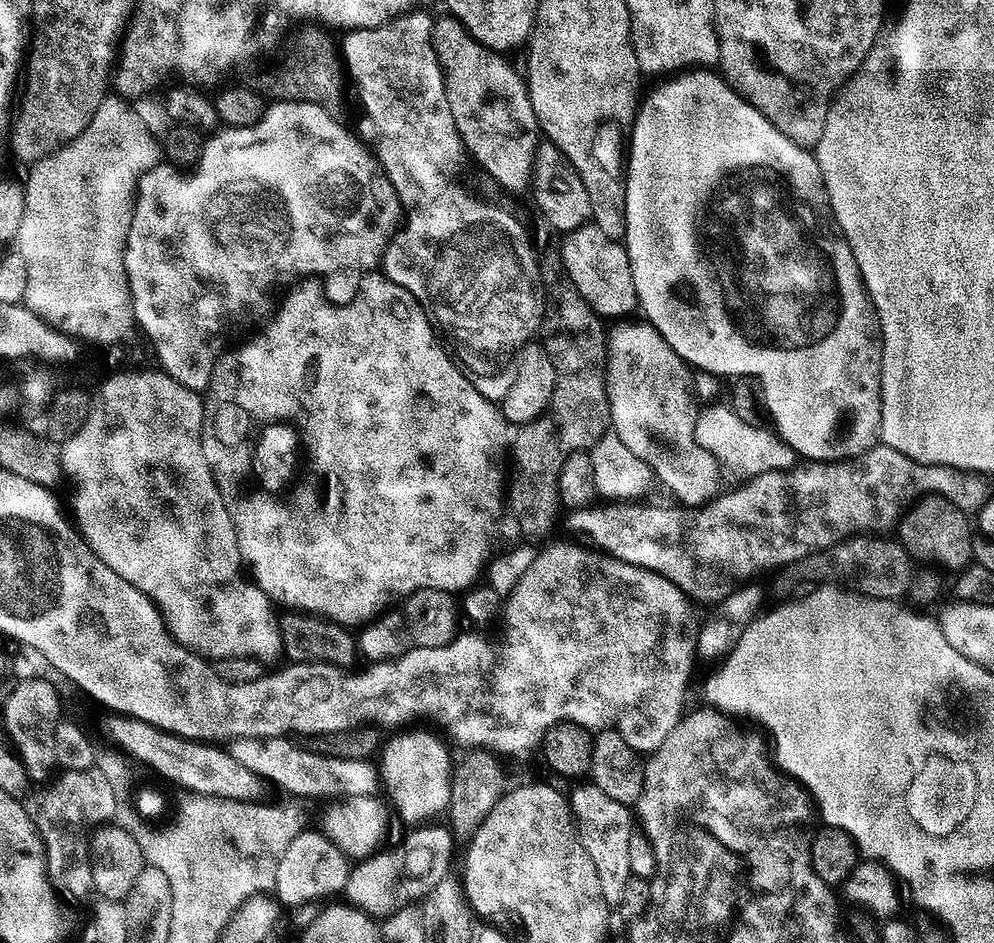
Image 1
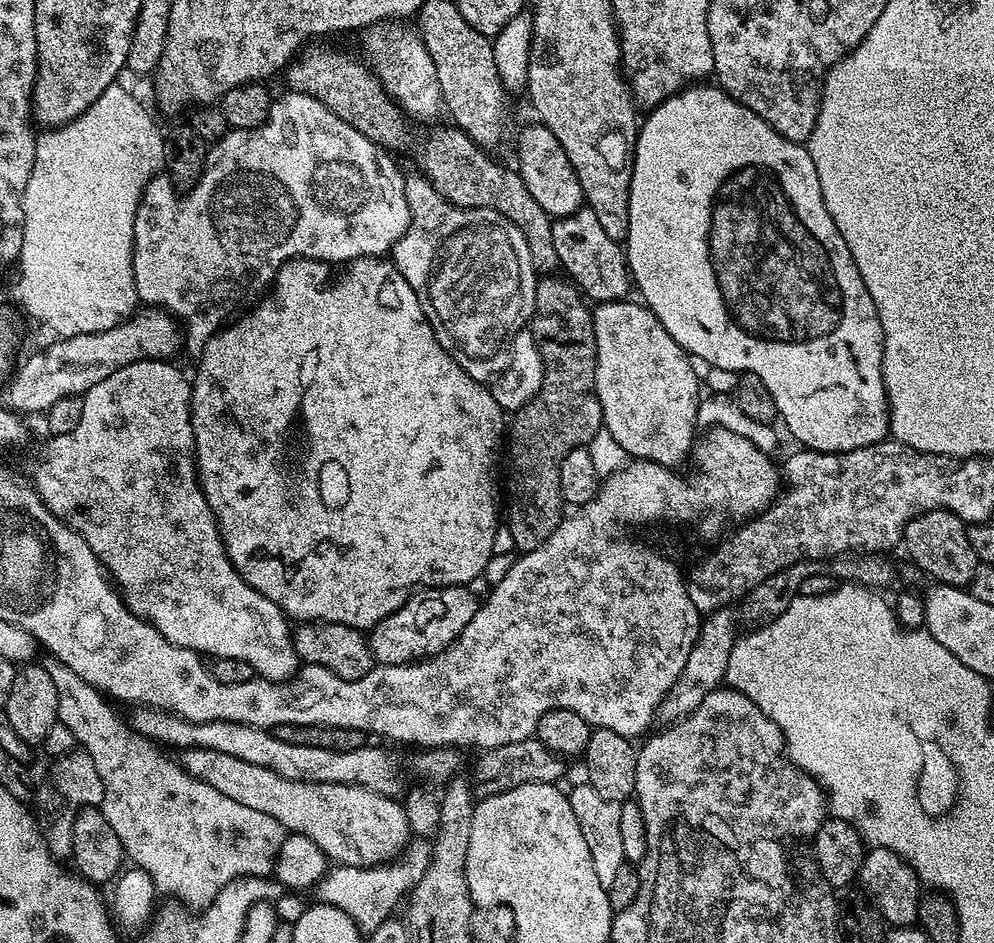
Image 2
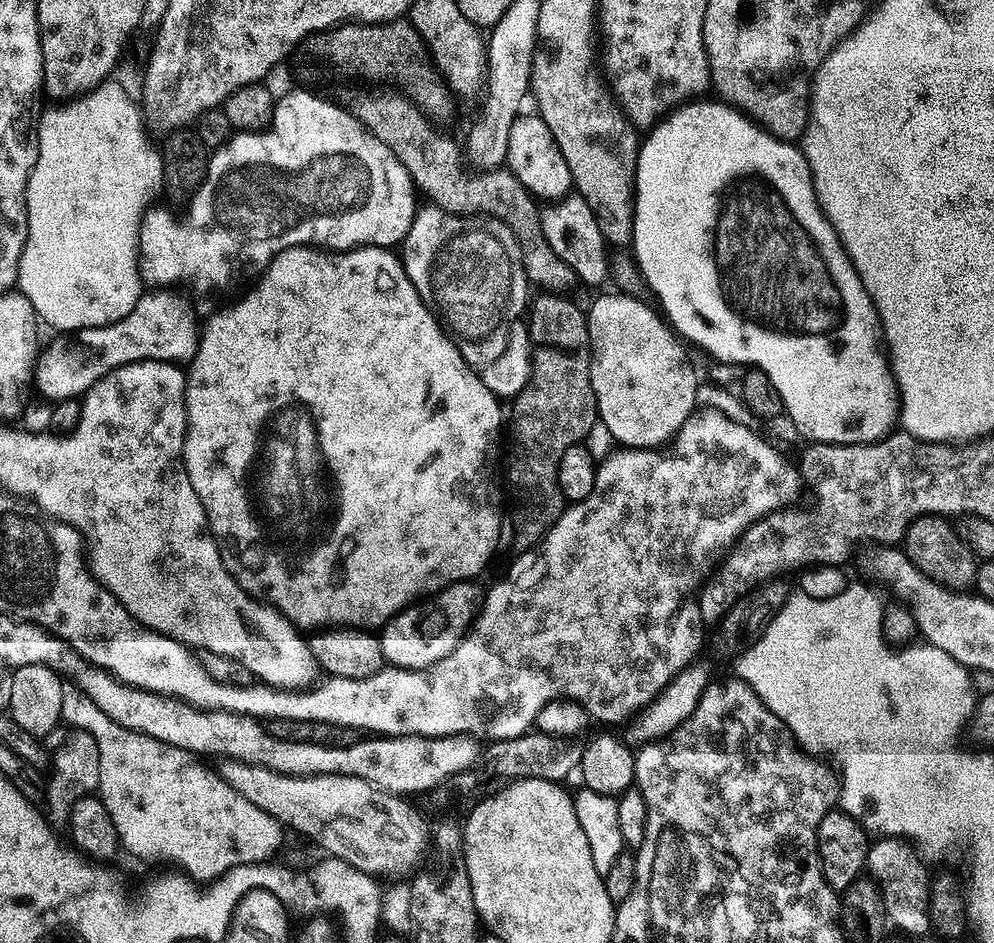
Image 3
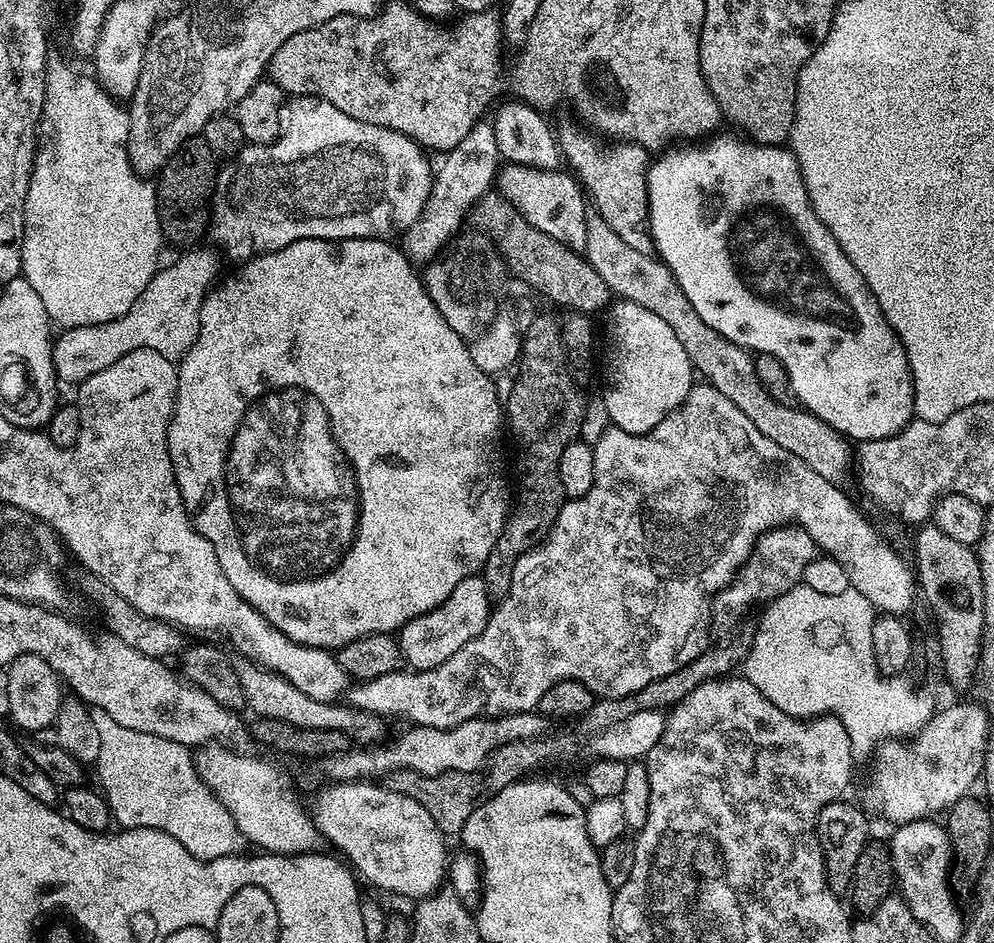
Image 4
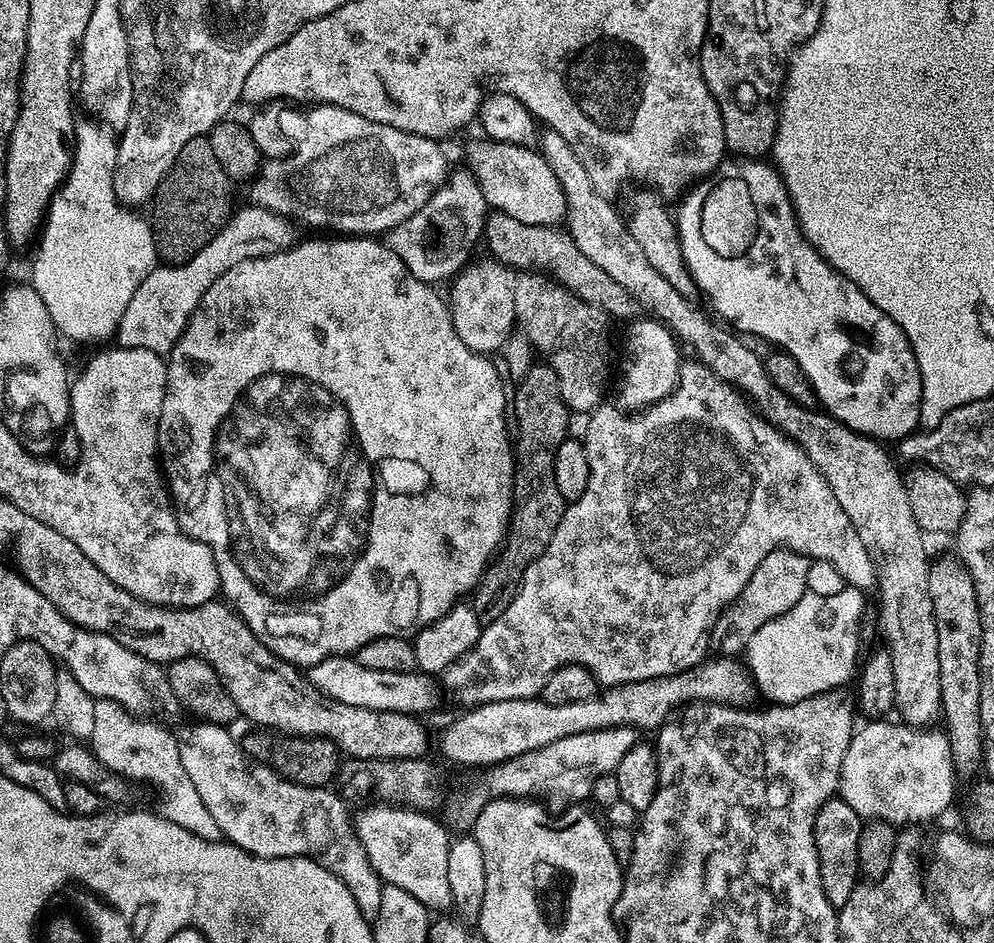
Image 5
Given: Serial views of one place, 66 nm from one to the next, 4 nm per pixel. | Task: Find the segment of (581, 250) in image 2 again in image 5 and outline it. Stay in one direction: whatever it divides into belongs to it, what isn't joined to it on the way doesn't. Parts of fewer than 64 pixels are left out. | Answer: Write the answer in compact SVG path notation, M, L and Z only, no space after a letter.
M480 138L477 144L469 146L468 154L472 160L470 170L476 175L476 181L480 184L489 209L505 212L510 214L510 218L518 218L518 222L534 226L560 226L565 223L568 215L566 194L558 178L554 176L554 170L550 170L546 158L536 148L523 148L506 142Z

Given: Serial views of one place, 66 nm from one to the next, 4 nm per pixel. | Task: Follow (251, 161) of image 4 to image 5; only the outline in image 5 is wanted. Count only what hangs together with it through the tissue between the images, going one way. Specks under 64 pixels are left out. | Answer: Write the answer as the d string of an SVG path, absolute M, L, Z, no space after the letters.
M316 104L312 106L312 124L308 124L308 140L304 140L304 148L300 148L300 160L308 160L308 176L304 176L304 196L312 196L312 200L316 200L316 208L312 208L312 220L316 220L316 230L326 230L329 228L329 233L332 234L380 234L376 232L388 232L401 227L406 218L410 218L410 214L414 214L419 208L426 203L426 201L436 193L437 188L444 183L446 179L446 173L449 171L450 165L444 161L444 152L440 149L441 145L434 140L428 140L425 136L415 136L409 132L403 132L398 130L394 126L386 126L385 124L379 124L378 122L370 122L366 118L362 118L358 114L354 114L350 110L340 108L336 104Z

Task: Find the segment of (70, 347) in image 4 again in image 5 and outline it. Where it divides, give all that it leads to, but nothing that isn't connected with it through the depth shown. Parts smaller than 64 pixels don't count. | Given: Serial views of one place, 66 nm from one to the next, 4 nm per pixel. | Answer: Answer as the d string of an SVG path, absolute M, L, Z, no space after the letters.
M261 205L240 207L229 217L220 232L200 248L194 258L180 264L162 264L152 269L134 292L114 336L124 348L148 349L167 355L180 340L194 310L206 290L230 268L244 262L286 250L292 243L291 223Z

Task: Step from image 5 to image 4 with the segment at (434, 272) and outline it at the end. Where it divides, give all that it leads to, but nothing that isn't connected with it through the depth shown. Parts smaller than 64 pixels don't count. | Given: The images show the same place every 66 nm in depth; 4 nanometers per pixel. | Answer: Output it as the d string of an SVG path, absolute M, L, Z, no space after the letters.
M477 122L470 134L466 134L466 138L462 138L462 142L458 142L458 146L451 148L441 160L444 161L440 168L438 164L438 171L432 181L432 192L424 203L422 214L402 236L402 251L413 262L437 259L449 241L463 229L460 227L466 224L475 204L493 187L502 157L491 123Z

